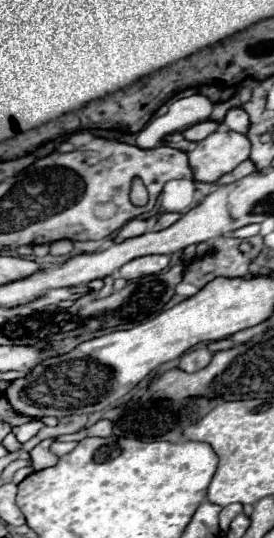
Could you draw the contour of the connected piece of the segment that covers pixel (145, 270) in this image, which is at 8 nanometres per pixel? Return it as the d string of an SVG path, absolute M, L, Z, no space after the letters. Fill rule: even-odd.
M146 255L146 257L132 259L120 271L122 271L122 277L130 281L130 279L144 277L144 275L160 273L162 269L168 267L168 263L170 263L170 257L168 255Z

